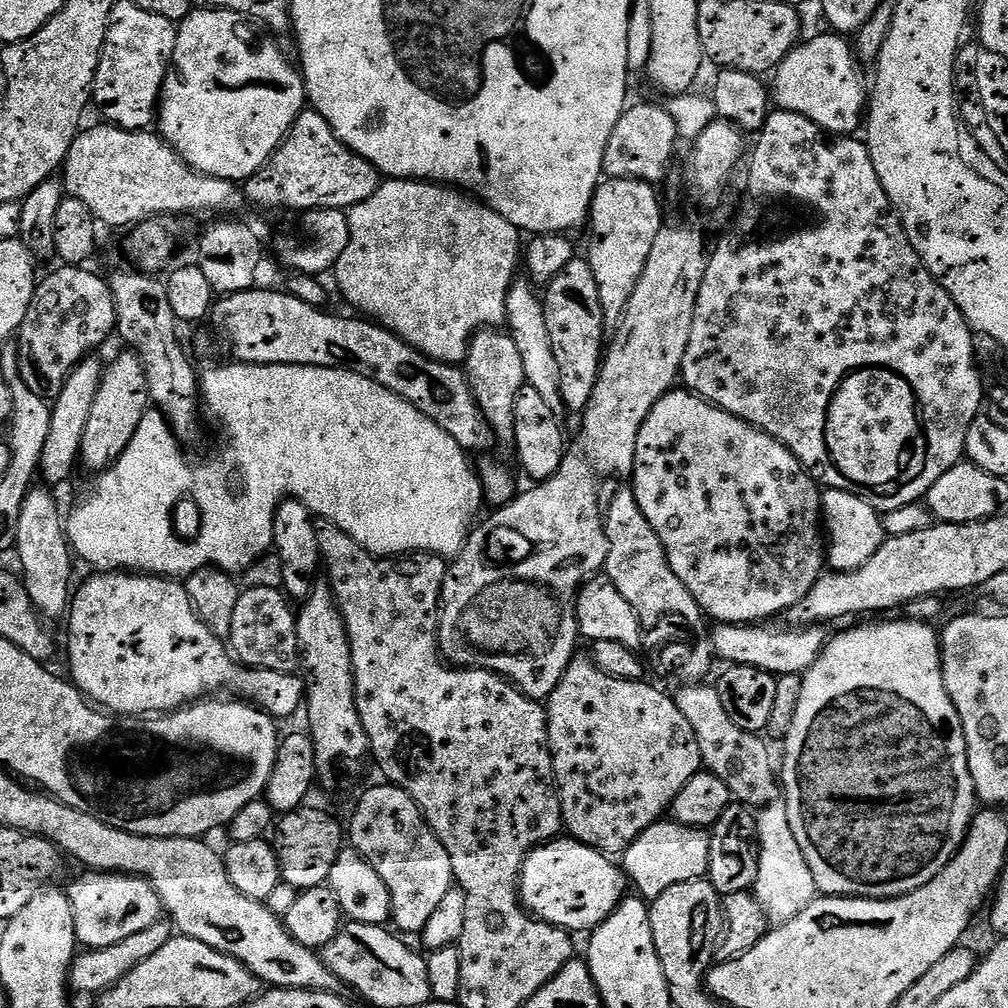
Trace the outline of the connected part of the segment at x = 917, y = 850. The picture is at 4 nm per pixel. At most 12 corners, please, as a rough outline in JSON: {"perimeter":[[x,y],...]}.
{"perimeter":[[937,629],[803,673],[782,803],[825,896],[889,900],[978,808]]}

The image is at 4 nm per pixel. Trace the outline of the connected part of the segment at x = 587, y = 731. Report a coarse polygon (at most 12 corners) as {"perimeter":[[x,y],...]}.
{"perimeter":[[573,659],[548,695],[567,835],[619,857],[701,771],[675,699]]}

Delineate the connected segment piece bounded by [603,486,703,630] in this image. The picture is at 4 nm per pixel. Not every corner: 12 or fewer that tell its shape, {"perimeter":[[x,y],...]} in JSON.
{"perimeter":[[624,486],[607,501],[604,574],[655,629],[703,612]]}

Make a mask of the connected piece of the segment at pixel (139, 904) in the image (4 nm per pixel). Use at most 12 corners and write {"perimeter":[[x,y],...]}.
{"perimeter":[[83,873],[67,885],[85,949],[162,918],[143,876]]}

